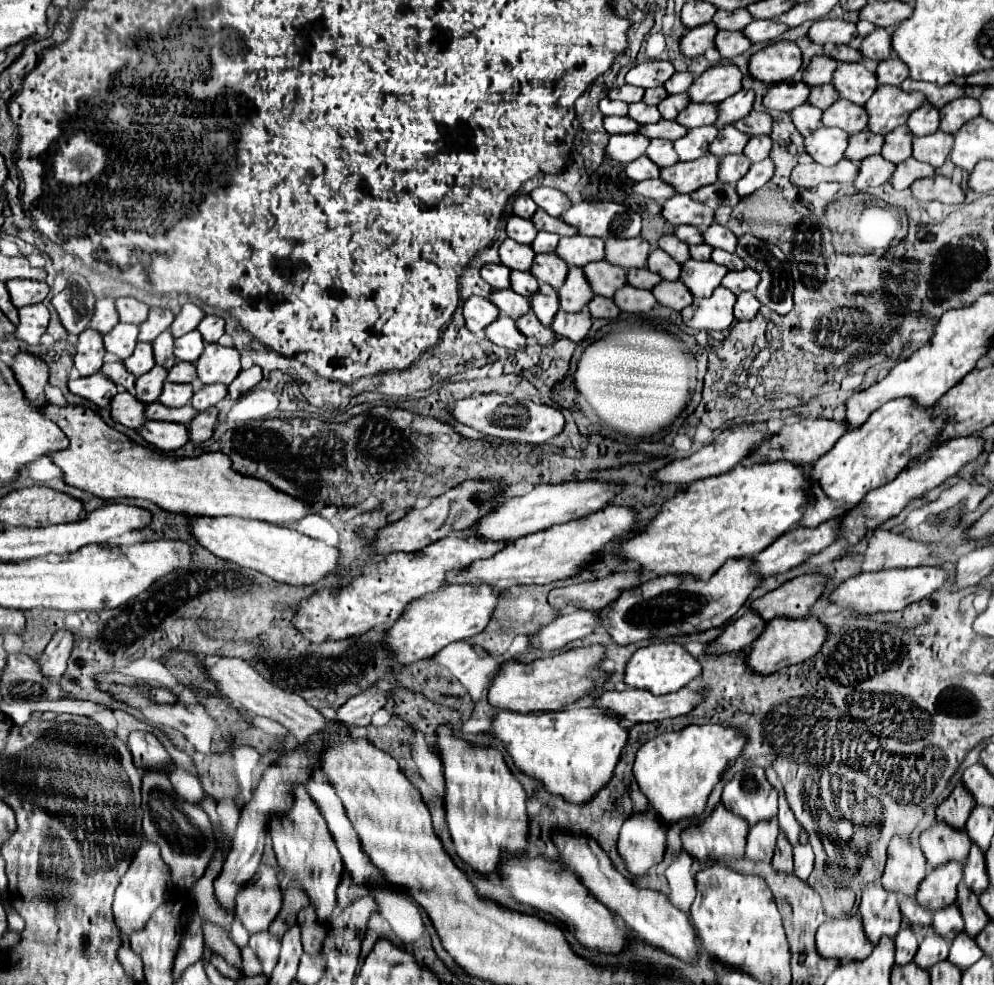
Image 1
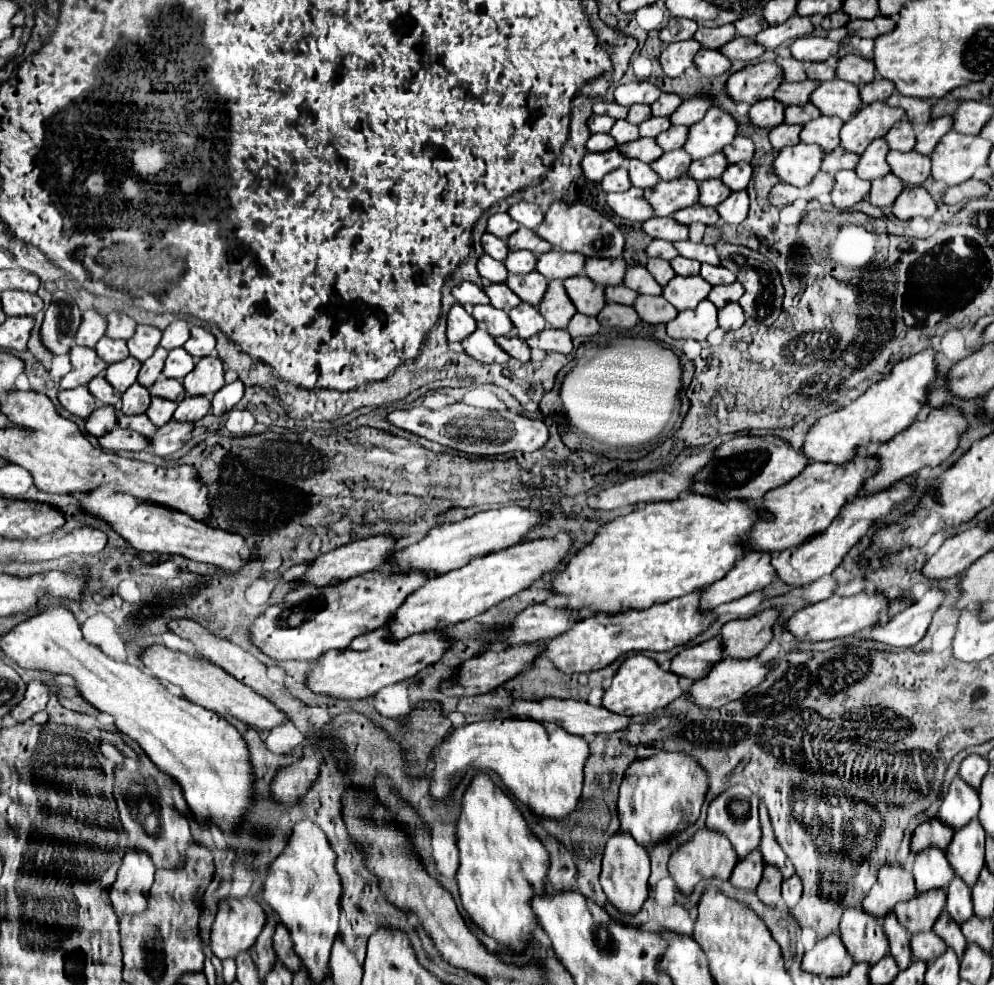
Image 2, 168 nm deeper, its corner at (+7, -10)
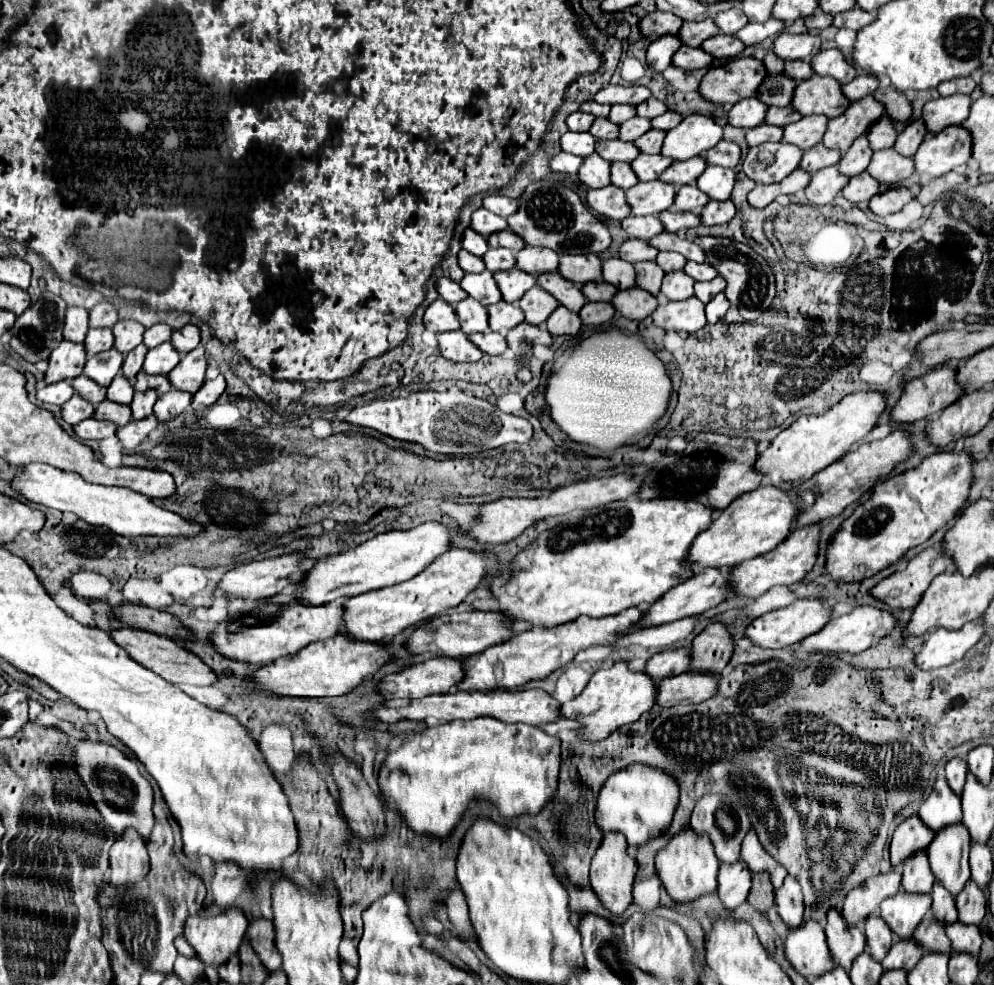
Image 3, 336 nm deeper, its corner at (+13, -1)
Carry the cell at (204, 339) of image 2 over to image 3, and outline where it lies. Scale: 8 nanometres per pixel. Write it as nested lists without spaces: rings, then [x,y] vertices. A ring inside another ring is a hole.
[[[188,323],[182,329],[174,331],[170,341],[176,347],[176,351],[180,351],[180,353],[186,355],[188,351],[192,351],[192,349],[196,349],[200,345],[200,329],[196,325]]]

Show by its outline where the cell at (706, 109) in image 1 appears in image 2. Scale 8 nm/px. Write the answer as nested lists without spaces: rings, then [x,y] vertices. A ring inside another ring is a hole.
[[[672,126],[666,132],[662,132],[662,134],[656,136],[656,144],[664,152],[672,152],[672,150],[682,148],[682,144],[686,142],[686,134],[688,134],[688,128],[686,126]]]

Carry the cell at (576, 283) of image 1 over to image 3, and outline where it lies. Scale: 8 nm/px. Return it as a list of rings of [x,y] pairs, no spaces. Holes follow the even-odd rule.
[[[534,285],[530,291],[526,291],[526,295],[518,301],[520,309],[526,315],[526,323],[532,325],[542,325],[546,323],[546,319],[552,315],[552,311],[560,305],[556,303],[556,299],[544,291],[540,285]]]

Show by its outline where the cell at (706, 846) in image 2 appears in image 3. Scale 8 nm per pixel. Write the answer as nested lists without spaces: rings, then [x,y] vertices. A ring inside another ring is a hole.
[[[684,829],[678,835],[674,835],[672,841],[664,849],[660,849],[656,855],[656,871],[658,871],[658,875],[662,875],[662,883],[668,891],[668,895],[676,903],[690,903],[690,901],[698,899],[700,895],[716,891],[718,867],[720,867],[720,861],[714,853],[714,845],[712,845],[710,837],[706,833],[702,835],[692,829]]]

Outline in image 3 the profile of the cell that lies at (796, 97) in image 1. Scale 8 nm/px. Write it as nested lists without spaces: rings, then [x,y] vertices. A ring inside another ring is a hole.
[[[748,97],[748,99],[738,101],[730,109],[728,121],[732,125],[736,125],[736,127],[750,129],[750,127],[756,127],[756,125],[762,125],[764,123],[766,111],[768,111],[768,105],[766,103],[762,103],[758,97]]]

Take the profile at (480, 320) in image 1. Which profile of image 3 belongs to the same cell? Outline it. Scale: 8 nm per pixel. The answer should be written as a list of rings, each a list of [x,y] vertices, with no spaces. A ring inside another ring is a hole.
[[[436,299],[434,303],[428,305],[424,315],[424,325],[428,331],[438,331],[438,333],[460,329],[460,321],[456,319],[454,307],[444,299]]]

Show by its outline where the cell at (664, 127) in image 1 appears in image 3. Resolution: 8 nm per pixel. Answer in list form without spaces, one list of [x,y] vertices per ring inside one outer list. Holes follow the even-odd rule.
[[[604,139],[596,143],[596,153],[608,161],[632,161],[640,153],[638,147],[632,141],[622,141],[622,139]]]

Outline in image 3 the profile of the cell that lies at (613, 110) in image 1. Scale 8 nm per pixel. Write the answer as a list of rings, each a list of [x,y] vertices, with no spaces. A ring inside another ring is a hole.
[[[576,111],[576,113],[572,113],[572,115],[566,119],[566,123],[568,123],[570,131],[590,131],[594,119],[596,119],[596,117],[592,117],[590,113]]]

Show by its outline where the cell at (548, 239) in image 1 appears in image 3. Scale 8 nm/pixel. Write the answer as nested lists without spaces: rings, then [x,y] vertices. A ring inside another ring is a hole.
[[[500,247],[500,249],[488,249],[488,253],[482,257],[486,263],[488,271],[500,271],[500,269],[514,269],[516,267],[516,257],[514,251]]]

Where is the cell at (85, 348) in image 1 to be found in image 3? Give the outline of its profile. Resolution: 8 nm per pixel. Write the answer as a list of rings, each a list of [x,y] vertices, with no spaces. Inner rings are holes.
[[[62,341],[50,355],[50,367],[44,375],[46,383],[58,383],[58,381],[72,381],[76,379],[84,365],[86,365],[86,347],[84,343],[74,341]]]

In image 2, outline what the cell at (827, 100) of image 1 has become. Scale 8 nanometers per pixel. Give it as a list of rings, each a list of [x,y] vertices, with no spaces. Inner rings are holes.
[[[808,102],[808,104],[804,104],[804,106],[788,106],[786,112],[784,112],[784,122],[804,126],[806,122],[810,122],[810,120],[814,120],[814,118],[818,118],[818,116],[820,116],[818,108]]]

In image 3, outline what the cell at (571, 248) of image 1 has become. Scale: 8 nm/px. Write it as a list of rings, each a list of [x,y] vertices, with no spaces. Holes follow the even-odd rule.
[[[524,247],[520,253],[516,253],[516,267],[532,275],[558,271],[558,265],[560,253],[546,247]]]

